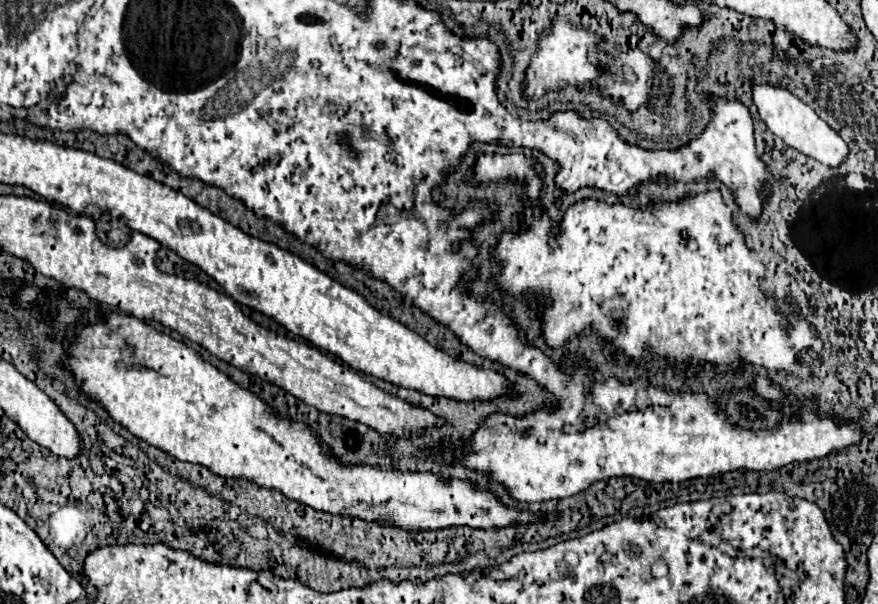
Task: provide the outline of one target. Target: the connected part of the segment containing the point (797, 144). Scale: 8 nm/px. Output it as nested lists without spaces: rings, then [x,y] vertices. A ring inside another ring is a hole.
[[[753,82],[751,84],[751,92],[753,92],[753,102],[759,108],[761,120],[767,124],[767,128],[773,134],[783,138],[791,148],[803,152],[805,156],[811,156],[811,158],[819,160],[825,166],[839,166],[847,158],[849,148],[843,142],[843,138],[827,122],[823,122],[809,104],[799,100],[787,88],[781,88],[781,86],[759,86],[759,84]]]

